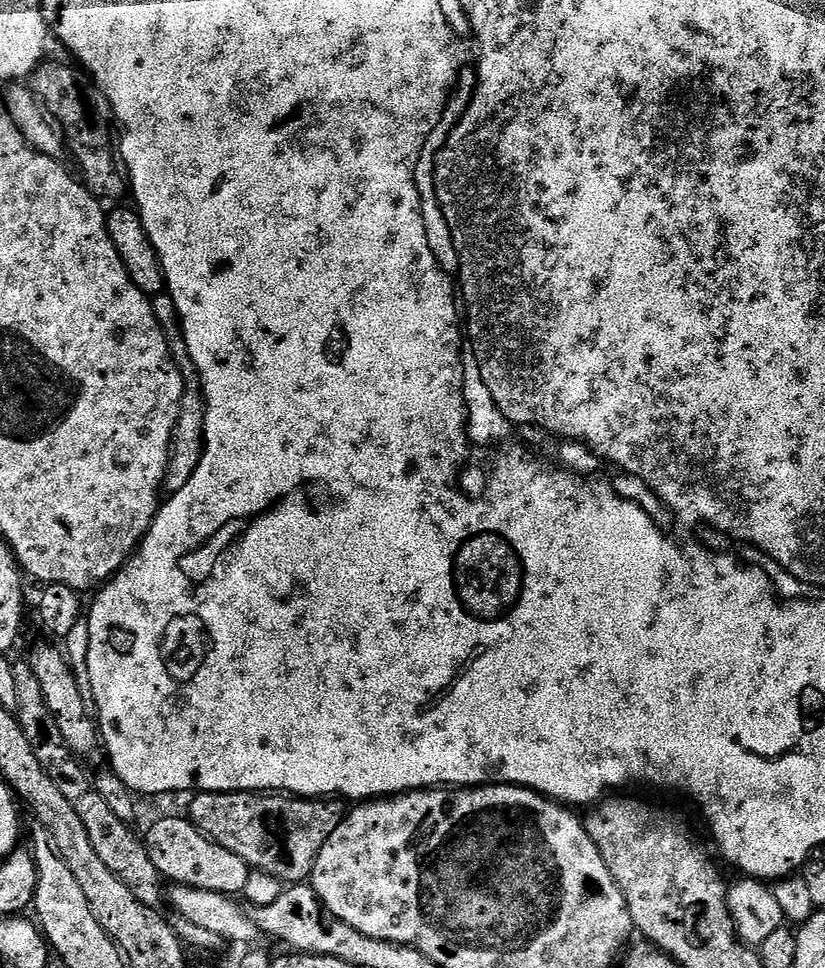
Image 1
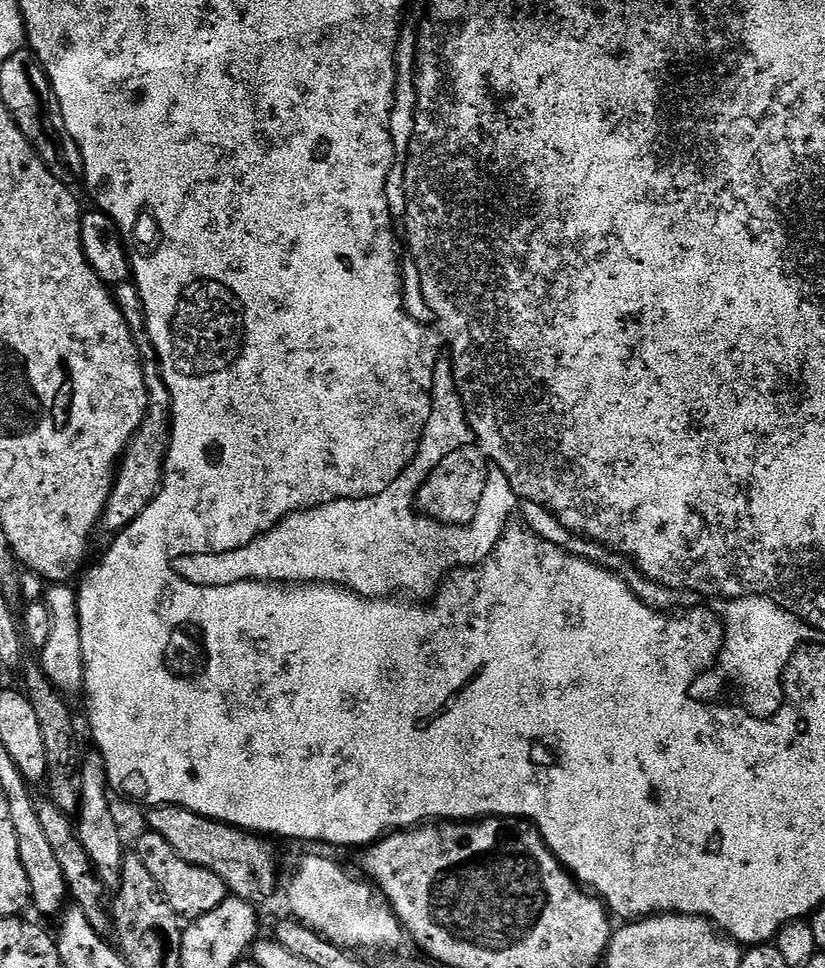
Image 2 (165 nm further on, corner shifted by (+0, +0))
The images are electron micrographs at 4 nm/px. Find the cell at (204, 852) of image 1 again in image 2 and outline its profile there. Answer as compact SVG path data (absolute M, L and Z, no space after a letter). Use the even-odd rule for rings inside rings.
M144 830L134 843L134 854L149 870L151 877L161 887L166 902L180 918L210 914L214 906L221 904L230 895L226 882L222 882L222 878L218 878L214 870L206 870L202 866L186 862L186 858L178 858L178 854L174 854L170 842L166 842L162 834Z

